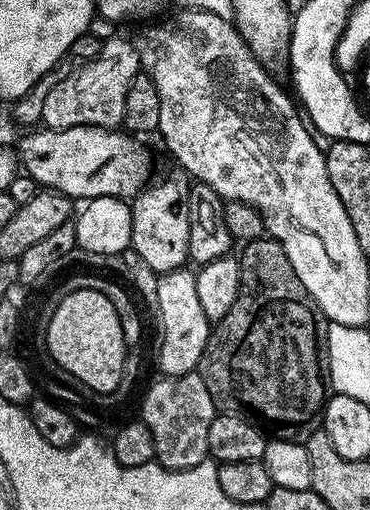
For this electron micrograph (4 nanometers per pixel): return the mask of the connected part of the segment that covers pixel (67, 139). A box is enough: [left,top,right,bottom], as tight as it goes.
[19,126,153,200]

